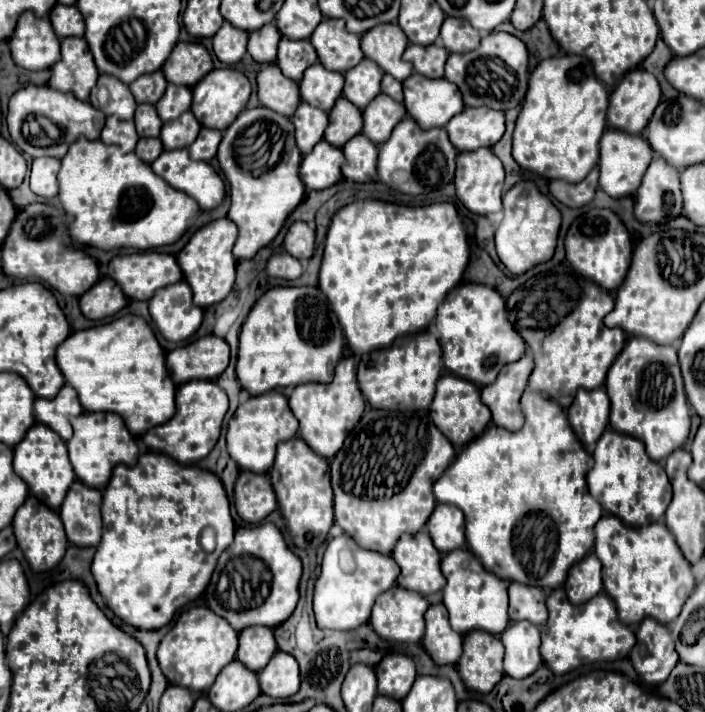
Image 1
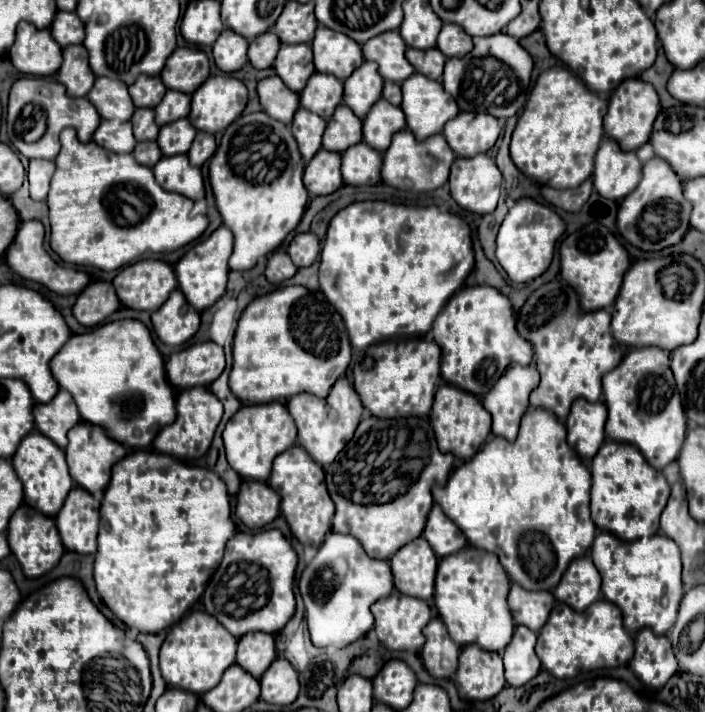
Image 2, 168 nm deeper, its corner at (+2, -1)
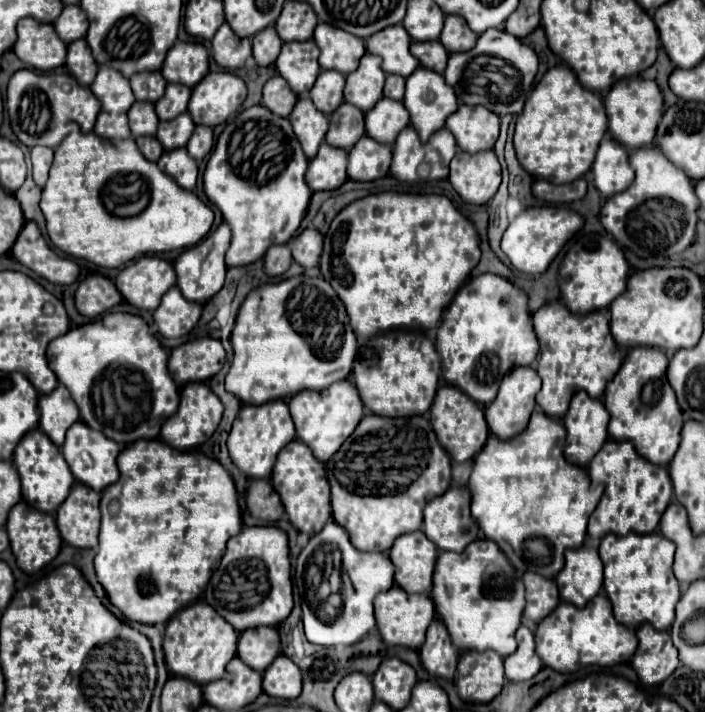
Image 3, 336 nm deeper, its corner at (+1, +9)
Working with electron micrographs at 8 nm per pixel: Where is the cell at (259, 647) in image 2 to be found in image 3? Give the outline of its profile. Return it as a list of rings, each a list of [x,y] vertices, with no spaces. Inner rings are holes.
[[[257,626],[239,636],[237,656],[257,672],[263,672],[279,654],[279,634],[271,626]]]

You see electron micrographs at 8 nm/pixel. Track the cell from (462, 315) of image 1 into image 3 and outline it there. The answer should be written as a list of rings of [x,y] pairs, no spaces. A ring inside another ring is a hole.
[[[481,274],[459,288],[437,324],[435,344],[441,356],[443,378],[479,404],[495,398],[507,370],[531,366],[539,354],[527,296],[497,274]]]

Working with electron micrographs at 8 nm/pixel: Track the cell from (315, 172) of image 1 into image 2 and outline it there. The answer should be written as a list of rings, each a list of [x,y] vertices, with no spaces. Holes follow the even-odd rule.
[[[318,150],[314,160],[308,162],[304,172],[304,184],[310,196],[326,196],[336,192],[342,186],[340,174],[342,156],[330,150]]]

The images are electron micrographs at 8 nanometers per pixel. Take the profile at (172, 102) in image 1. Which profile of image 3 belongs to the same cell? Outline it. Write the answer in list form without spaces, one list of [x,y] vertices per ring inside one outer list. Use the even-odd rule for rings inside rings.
[[[167,84],[163,98],[155,102],[155,110],[159,120],[171,120],[177,118],[187,110],[187,102],[191,98],[191,90],[183,84]]]

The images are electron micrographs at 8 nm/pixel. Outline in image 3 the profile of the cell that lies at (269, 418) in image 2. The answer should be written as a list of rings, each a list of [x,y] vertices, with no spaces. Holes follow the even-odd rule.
[[[271,400],[259,406],[253,406],[253,404],[243,406],[243,410],[239,412],[239,418],[235,418],[233,422],[227,446],[229,446],[229,456],[233,464],[245,476],[269,478],[277,452],[293,438],[295,438],[295,426],[293,426],[287,404],[283,400]]]

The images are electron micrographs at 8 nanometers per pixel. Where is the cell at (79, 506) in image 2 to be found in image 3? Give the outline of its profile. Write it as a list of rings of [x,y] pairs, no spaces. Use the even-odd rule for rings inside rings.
[[[75,484],[57,510],[57,526],[63,540],[75,548],[95,548],[99,534],[101,494],[85,484]]]

